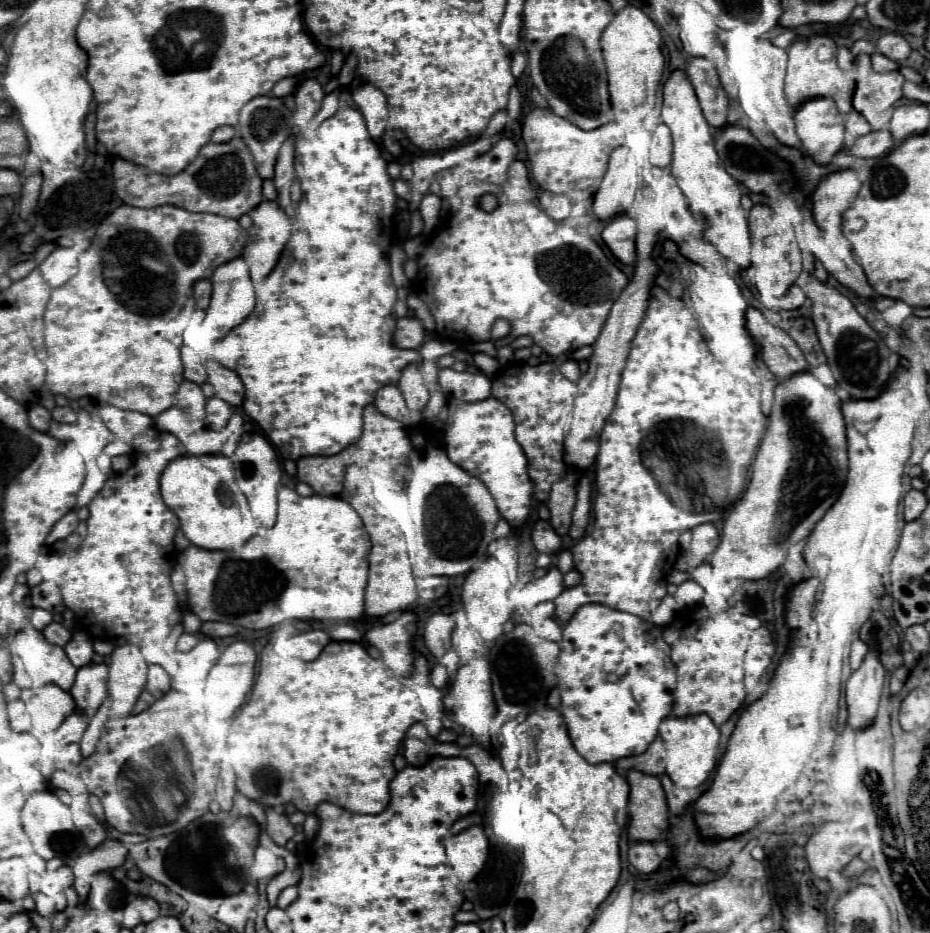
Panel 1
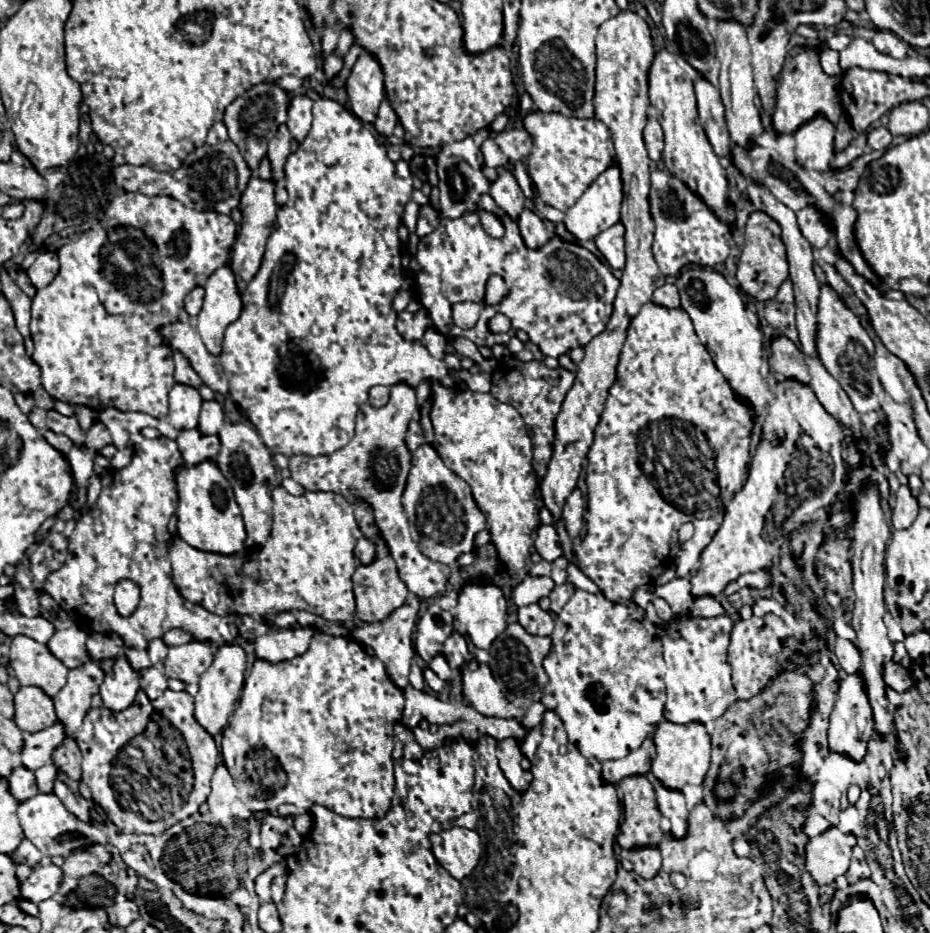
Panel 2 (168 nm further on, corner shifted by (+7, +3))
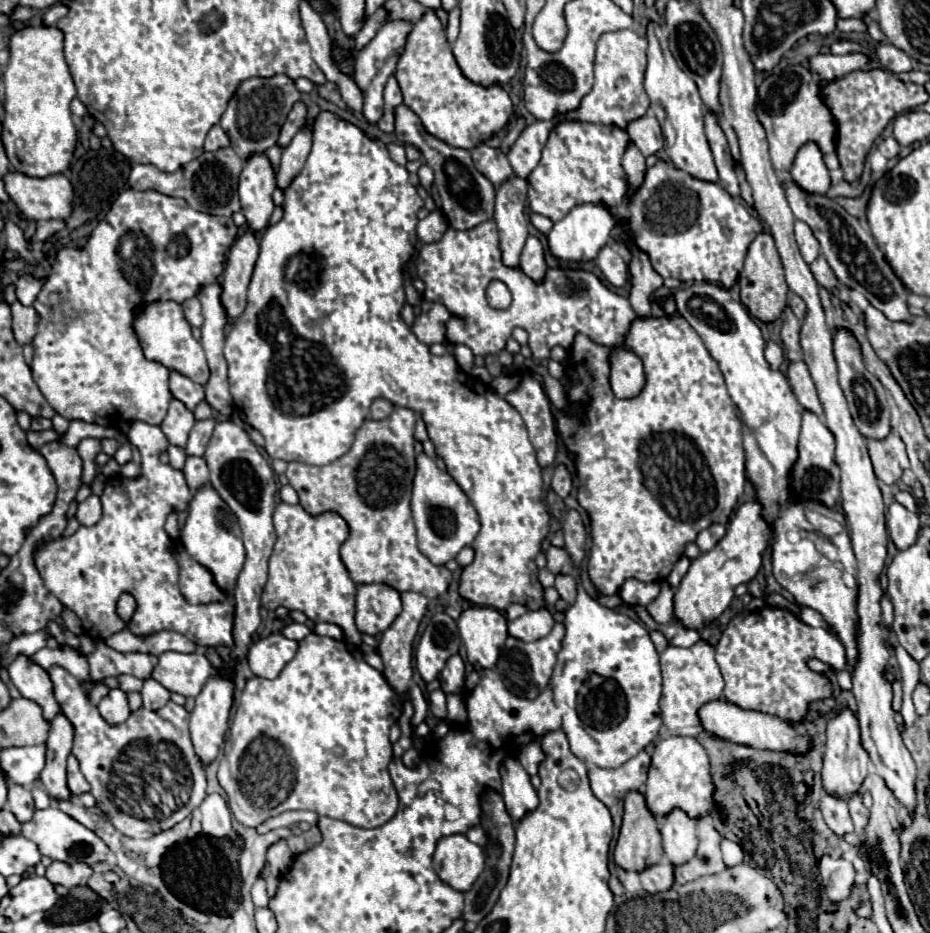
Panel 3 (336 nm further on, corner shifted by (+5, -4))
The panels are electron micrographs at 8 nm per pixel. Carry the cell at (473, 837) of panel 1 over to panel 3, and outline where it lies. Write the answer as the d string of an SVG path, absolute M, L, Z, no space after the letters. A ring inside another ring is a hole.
M465 834L449 835L439 839L433 869L439 879L457 891L469 891L485 867L485 852L471 843Z

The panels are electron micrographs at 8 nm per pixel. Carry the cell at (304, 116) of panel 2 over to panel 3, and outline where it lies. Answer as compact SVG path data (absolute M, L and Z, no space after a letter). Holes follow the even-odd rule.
M303 127L293 137L293 141L285 147L285 151L281 155L281 163L279 163L279 171L277 171L277 187L279 189L285 191L291 185L295 175L305 165L309 151L311 151L311 129Z

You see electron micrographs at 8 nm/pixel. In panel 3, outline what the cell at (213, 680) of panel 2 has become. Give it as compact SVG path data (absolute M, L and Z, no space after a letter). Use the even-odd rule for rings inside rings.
M221 675L211 677L201 689L201 695L195 697L195 709L191 711L191 741L203 765L211 765L219 755L219 749L225 741L225 733L229 729L231 705L233 705L233 681Z

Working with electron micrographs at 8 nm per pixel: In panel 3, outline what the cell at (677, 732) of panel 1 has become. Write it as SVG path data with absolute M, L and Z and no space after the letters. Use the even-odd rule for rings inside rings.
M673 735L673 737L661 739L655 745L655 751L651 755L647 791L645 791L647 809L655 817L663 817L673 809L685 811L691 819L707 817L715 809L713 795L715 795L715 785L711 779L709 755L697 739Z

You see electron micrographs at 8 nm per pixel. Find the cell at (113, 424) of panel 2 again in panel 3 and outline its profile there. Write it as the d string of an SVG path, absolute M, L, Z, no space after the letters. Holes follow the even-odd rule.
M121 439L121 447L117 449L117 453L115 453L113 459L115 459L119 465L125 465L125 463L131 461L131 445L129 445L129 441Z

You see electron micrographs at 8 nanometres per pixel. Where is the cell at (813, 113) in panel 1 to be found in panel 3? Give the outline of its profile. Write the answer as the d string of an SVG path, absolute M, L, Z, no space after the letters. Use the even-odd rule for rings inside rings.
M807 143L799 149L791 169L791 179L807 193L825 195L829 191L829 171L825 167L823 153L815 143Z

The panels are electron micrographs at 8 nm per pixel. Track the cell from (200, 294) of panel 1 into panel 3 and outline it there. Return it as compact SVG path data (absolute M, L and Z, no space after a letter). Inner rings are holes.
M191 297L187 301L183 301L183 309L185 309L185 317L193 327L201 327L203 325L203 315L201 315L201 303L197 297Z

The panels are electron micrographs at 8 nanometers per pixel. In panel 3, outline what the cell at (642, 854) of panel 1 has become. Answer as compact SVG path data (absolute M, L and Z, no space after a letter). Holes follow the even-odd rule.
M661 861L661 863L641 871L639 877L641 877L641 885L647 893L669 891L673 885L673 865L667 861Z

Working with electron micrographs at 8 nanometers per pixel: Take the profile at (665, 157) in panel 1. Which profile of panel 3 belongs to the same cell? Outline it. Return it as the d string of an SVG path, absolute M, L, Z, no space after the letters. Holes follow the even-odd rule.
M647 113L635 121L631 121L627 125L627 133L631 137L631 141L635 143L635 147L647 157L647 155L655 155L659 149L663 149L663 133L659 127L659 121L655 119L655 115Z

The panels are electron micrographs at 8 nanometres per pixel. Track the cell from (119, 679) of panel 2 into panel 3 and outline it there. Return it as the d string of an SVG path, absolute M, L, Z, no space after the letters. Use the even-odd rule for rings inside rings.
M111 689L107 697L101 699L101 703L97 705L101 717L109 723L109 725L119 725L129 717L129 705L127 705L127 695L121 689Z

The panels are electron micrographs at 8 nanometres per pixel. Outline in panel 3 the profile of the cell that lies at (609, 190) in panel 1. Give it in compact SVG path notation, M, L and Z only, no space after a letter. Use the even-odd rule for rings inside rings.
M601 203L577 205L569 211L567 217L557 221L551 233L547 235L549 253L561 261L593 261L597 253L607 245L609 233L613 227L615 227L615 219L609 215L607 207L603 207Z

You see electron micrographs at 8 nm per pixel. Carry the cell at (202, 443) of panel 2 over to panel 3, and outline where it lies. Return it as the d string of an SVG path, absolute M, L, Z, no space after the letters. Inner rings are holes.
M187 457L185 467L183 467L183 475L185 475L185 481L191 491L197 491L209 483L209 471L205 467L203 457L197 457L197 459Z

